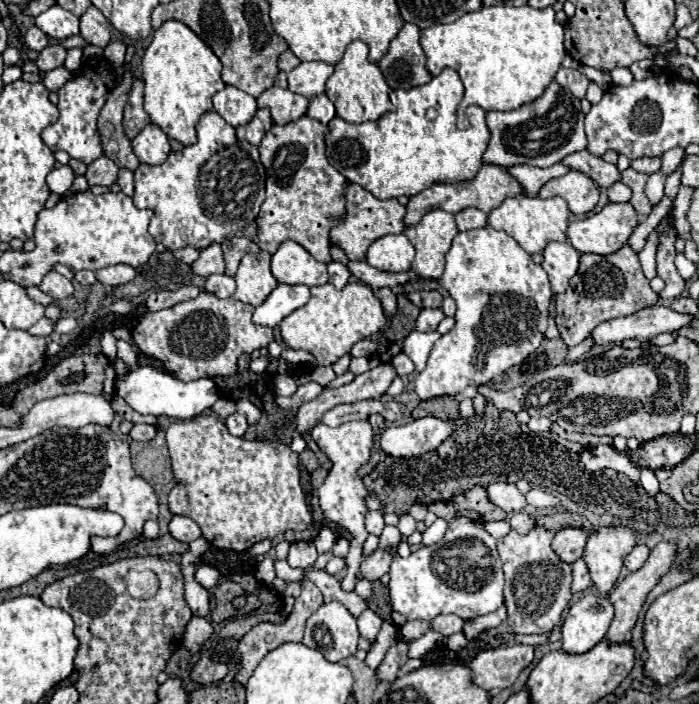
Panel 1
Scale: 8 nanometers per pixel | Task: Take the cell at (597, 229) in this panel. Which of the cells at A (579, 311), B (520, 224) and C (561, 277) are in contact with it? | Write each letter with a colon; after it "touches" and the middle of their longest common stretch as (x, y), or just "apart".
A: touches (604, 254)
B: touches (567, 229)
C: touches (573, 247)

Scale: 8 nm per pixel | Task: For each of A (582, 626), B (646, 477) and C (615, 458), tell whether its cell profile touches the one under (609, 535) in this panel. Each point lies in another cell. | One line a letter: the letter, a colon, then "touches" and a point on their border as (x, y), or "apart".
A: touches (600, 592)
B: apart
C: apart

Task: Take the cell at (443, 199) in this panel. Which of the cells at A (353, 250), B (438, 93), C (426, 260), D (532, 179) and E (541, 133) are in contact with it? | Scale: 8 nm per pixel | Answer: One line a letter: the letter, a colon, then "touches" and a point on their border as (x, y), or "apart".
A: touches (404, 216)
B: touches (447, 183)
C: touches (430, 210)
D: touches (517, 180)
E: touches (495, 164)

